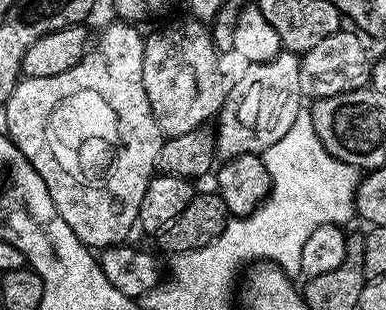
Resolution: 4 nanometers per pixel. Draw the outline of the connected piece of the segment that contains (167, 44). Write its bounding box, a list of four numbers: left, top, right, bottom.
[144,17,228,137]

